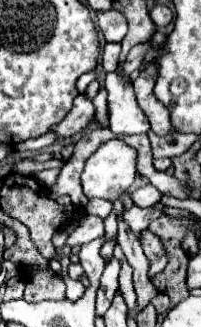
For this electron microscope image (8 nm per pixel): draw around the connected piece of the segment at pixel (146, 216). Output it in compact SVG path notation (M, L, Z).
M132 206L130 210L126 210L122 214L122 220L128 224L128 228L134 232L134 236L140 240L142 232L148 230L148 224L158 218L162 212L154 210L154 208L138 208L138 206Z

